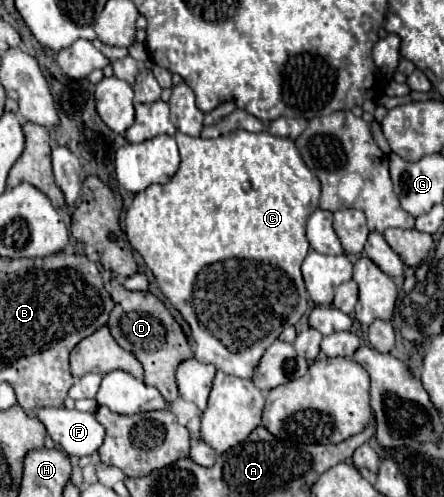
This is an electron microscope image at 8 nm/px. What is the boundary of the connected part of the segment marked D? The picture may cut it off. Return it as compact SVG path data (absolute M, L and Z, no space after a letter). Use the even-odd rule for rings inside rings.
M112 278L112 300L114 308L108 318L108 328L114 340L120 348L132 352L142 362L146 374L144 382L158 388L168 402L174 402L178 398L178 386L174 378L176 366L192 356L180 324L172 318L168 308L160 300L156 300L148 292L130 292L116 278Z

